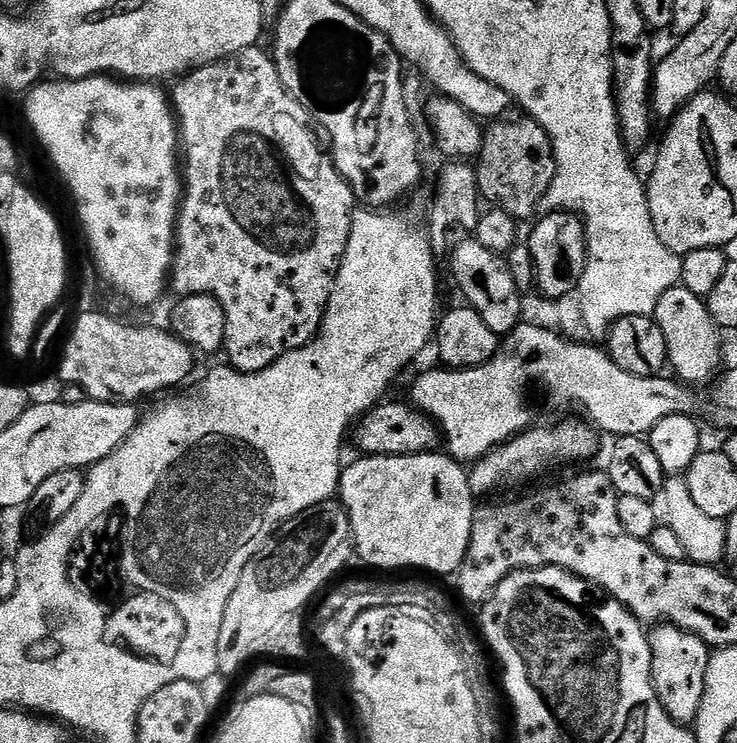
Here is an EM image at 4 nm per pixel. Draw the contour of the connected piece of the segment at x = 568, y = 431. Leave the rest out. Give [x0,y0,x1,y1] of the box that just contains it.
[468,418,601,498]

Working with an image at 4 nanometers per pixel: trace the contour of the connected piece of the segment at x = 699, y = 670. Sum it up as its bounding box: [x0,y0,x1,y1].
[648,623,712,725]

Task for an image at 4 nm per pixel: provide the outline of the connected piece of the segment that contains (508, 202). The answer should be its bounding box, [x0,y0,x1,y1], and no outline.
[475,114,556,222]

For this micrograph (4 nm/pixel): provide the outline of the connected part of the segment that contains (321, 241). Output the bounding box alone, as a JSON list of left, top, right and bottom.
[170,47,358,372]

